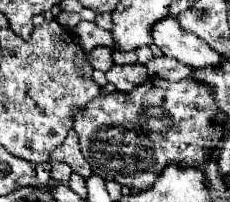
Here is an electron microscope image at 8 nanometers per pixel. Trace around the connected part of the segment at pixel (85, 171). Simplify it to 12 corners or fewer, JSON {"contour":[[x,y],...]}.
{"contour":[[76,131],[52,153],[52,161],[72,167],[82,177],[90,177]]}

